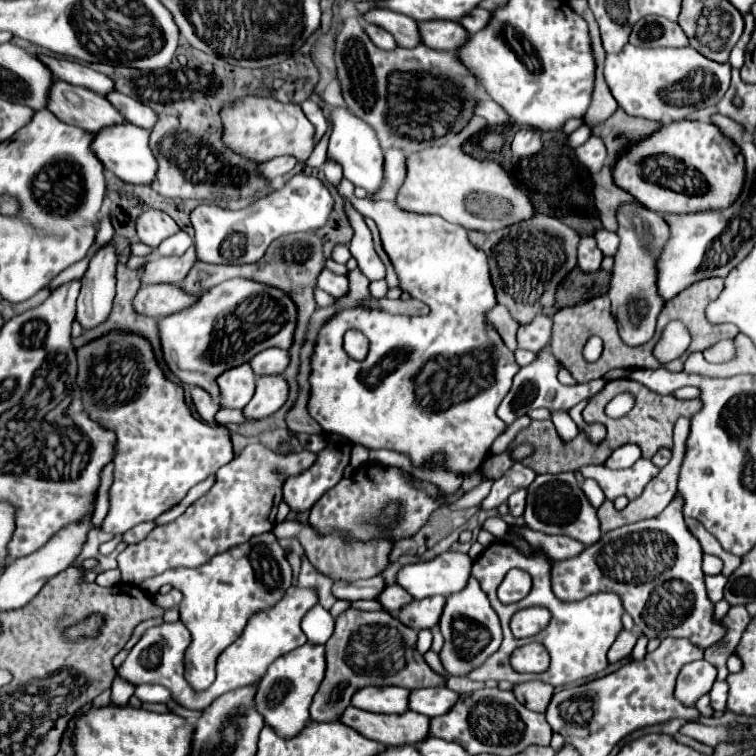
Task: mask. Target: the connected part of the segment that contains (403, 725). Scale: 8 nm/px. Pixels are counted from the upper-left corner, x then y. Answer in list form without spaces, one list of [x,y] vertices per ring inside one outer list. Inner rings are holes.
[[[347,707],[339,723],[355,729],[367,739],[373,739],[383,745],[405,745],[419,743],[429,735],[429,717],[407,711],[401,715],[371,713],[357,707]]]

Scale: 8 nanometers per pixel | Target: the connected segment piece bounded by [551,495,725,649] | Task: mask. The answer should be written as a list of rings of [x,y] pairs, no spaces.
[[[679,495],[657,515],[645,521],[637,521],[631,525],[623,525],[605,533],[595,545],[589,545],[579,553],[579,557],[555,561],[551,559],[551,585],[553,593],[561,601],[579,601],[599,591],[613,591],[621,597],[625,611],[633,617],[639,631],[643,631],[649,639],[659,637],[685,637],[701,649],[721,641],[725,637],[725,629],[721,623],[713,621],[713,603],[707,599],[705,591],[705,573],[701,569],[701,545],[689,533],[683,515]]]

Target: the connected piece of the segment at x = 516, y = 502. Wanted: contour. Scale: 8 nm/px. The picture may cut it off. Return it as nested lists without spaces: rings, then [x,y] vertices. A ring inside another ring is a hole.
[[[526,489],[515,491],[515,493],[509,497],[507,505],[509,505],[509,513],[511,513],[513,517],[521,517],[521,515],[523,515],[526,506],[526,497]]]

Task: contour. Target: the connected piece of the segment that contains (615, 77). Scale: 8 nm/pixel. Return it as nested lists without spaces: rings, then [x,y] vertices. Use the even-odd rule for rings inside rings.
[[[627,43],[621,53],[605,57],[605,81],[625,113],[651,121],[679,121],[699,107],[721,101],[731,81],[731,65],[701,57],[693,47],[647,49]]]

